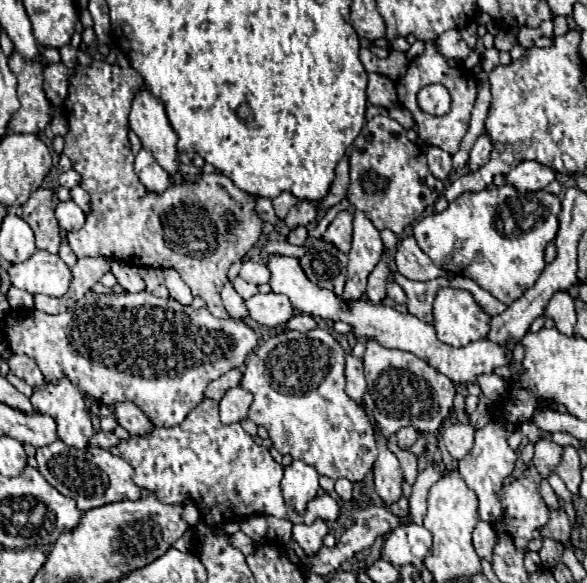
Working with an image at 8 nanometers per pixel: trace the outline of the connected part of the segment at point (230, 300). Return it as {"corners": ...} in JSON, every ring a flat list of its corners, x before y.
{"corners":[[228,281,228,283,224,285,224,289,222,289,222,303,224,303,224,307,228,309,228,313,230,313,232,317,244,319,244,317,248,315,246,307,244,307,244,299,236,293,232,281]]}

